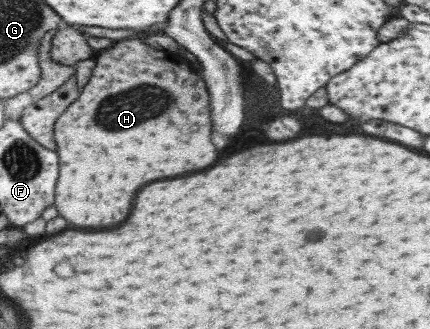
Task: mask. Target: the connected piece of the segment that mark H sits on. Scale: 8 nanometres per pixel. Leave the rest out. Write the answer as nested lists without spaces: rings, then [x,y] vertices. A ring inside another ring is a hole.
[[[130,39],[130,41],[118,41],[112,47],[100,50],[96,59],[95,66],[91,70],[87,83],[82,87],[82,91],[78,93],[76,101],[73,101],[66,107],[66,111],[62,111],[62,115],[54,121],[53,138],[56,144],[56,153],[58,157],[58,181],[56,181],[56,189],[54,189],[54,207],[58,211],[58,215],[62,219],[68,221],[68,225],[76,227],[76,229],[104,229],[104,227],[116,227],[120,225],[128,213],[130,213],[130,205],[134,201],[134,195],[138,193],[138,189],[144,183],[162,179],[162,177],[172,177],[172,175],[182,175],[186,171],[196,171],[196,169],[204,169],[210,163],[216,161],[218,151],[216,147],[208,141],[210,135],[210,114],[209,114],[209,97],[208,92],[200,73],[192,71],[186,59],[182,59],[180,55],[172,54],[168,51],[158,51],[152,49],[150,45],[144,45],[138,39]]]

